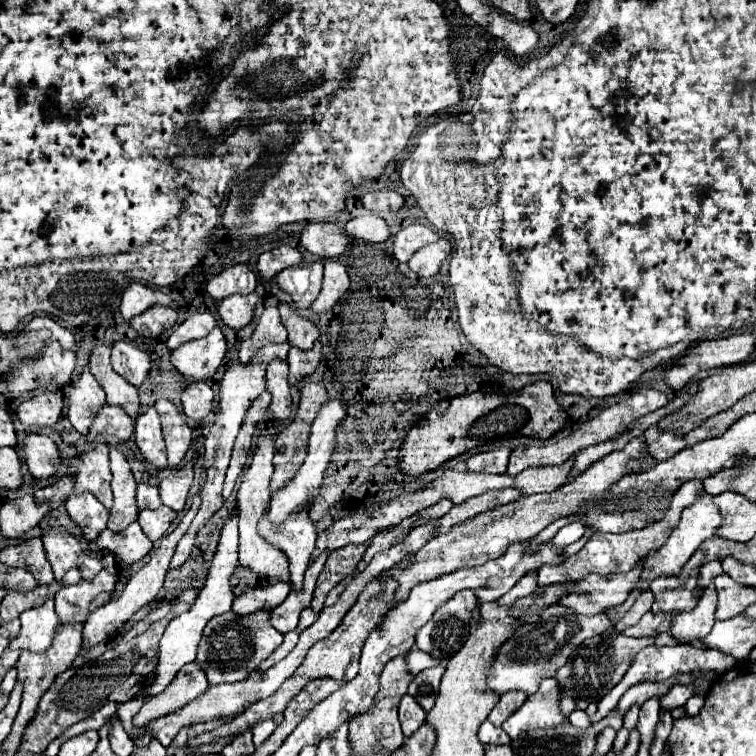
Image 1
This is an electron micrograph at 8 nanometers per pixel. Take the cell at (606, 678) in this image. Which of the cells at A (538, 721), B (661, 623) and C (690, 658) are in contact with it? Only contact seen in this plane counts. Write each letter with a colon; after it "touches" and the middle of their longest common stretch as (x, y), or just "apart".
A: touches (559, 699)
B: touches (637, 637)
C: touches (624, 672)

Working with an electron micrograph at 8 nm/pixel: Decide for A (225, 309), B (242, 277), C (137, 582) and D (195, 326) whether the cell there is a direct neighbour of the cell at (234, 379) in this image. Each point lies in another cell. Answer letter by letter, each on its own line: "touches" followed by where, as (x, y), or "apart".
A: apart
B: apart
C: touches (193, 517)
D: apart

